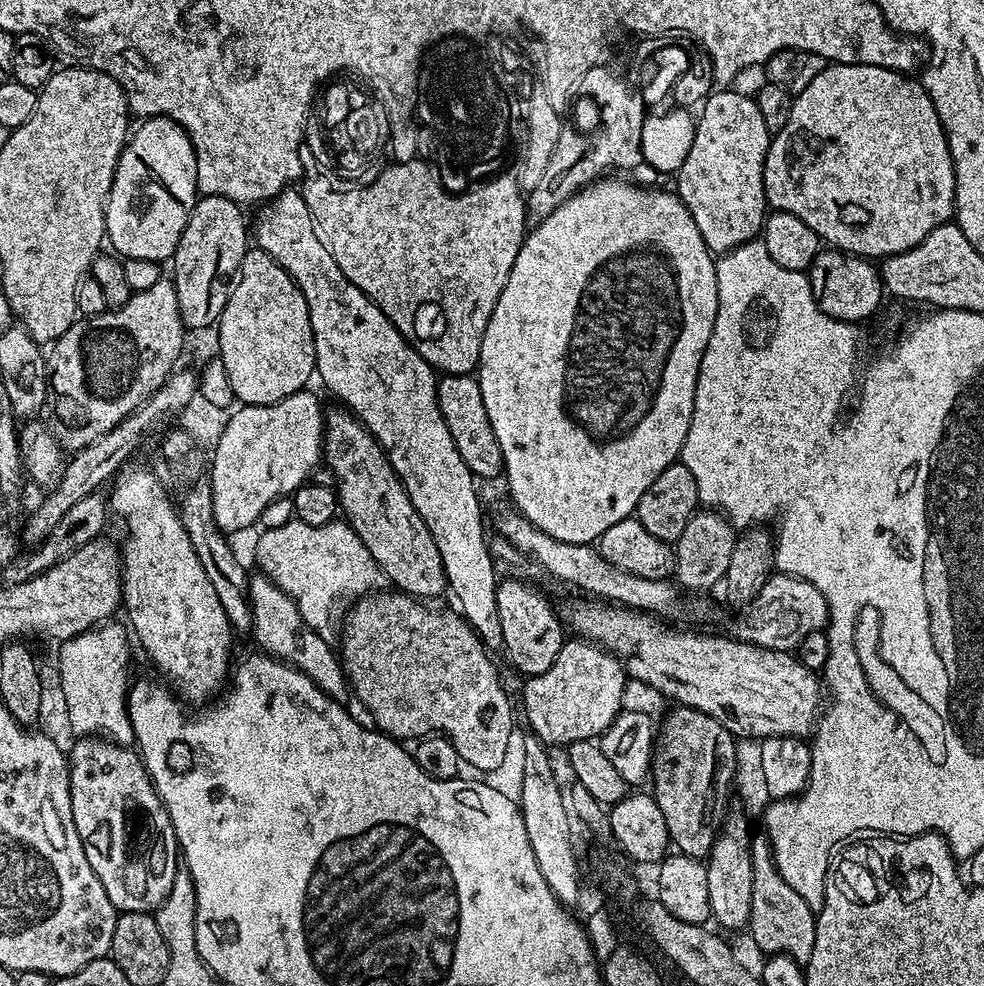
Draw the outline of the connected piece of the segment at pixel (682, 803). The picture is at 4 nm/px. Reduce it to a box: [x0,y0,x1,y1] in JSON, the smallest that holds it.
[650,706,737,858]

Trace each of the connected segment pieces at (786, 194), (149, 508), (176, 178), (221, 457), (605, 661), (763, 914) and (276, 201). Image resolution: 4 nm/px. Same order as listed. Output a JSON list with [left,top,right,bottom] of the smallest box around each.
[[764,63,956,258],[110,468,234,705],[104,116,198,261],[210,390,325,534],[524,638,626,746],[747,834,817,966],[255,186,503,649]]

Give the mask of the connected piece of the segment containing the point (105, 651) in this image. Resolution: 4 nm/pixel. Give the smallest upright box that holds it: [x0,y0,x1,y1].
[60,622,136,745]

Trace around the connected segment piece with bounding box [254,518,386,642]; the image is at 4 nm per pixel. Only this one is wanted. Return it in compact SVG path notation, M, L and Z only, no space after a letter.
M290 519L282 526L276 526L268 529L263 529L256 542L256 548L254 550L256 554L256 564L263 575L269 576L274 582L274 586L278 586L282 589L287 596L298 606L298 614L302 614L302 622L306 622L306 626L310 626L316 633L320 635L324 640L332 642L337 639L338 636L338 616L336 620L336 612L343 613L345 609L349 607L353 602L360 599L361 596L367 596L377 590L383 589L386 584L386 577L382 569L379 568L378 562L374 560L370 550L366 549L366 544L362 542L357 536L357 532L347 525L345 521L335 520L330 523L323 523L322 526L307 525L306 522L302 522L298 519Z

